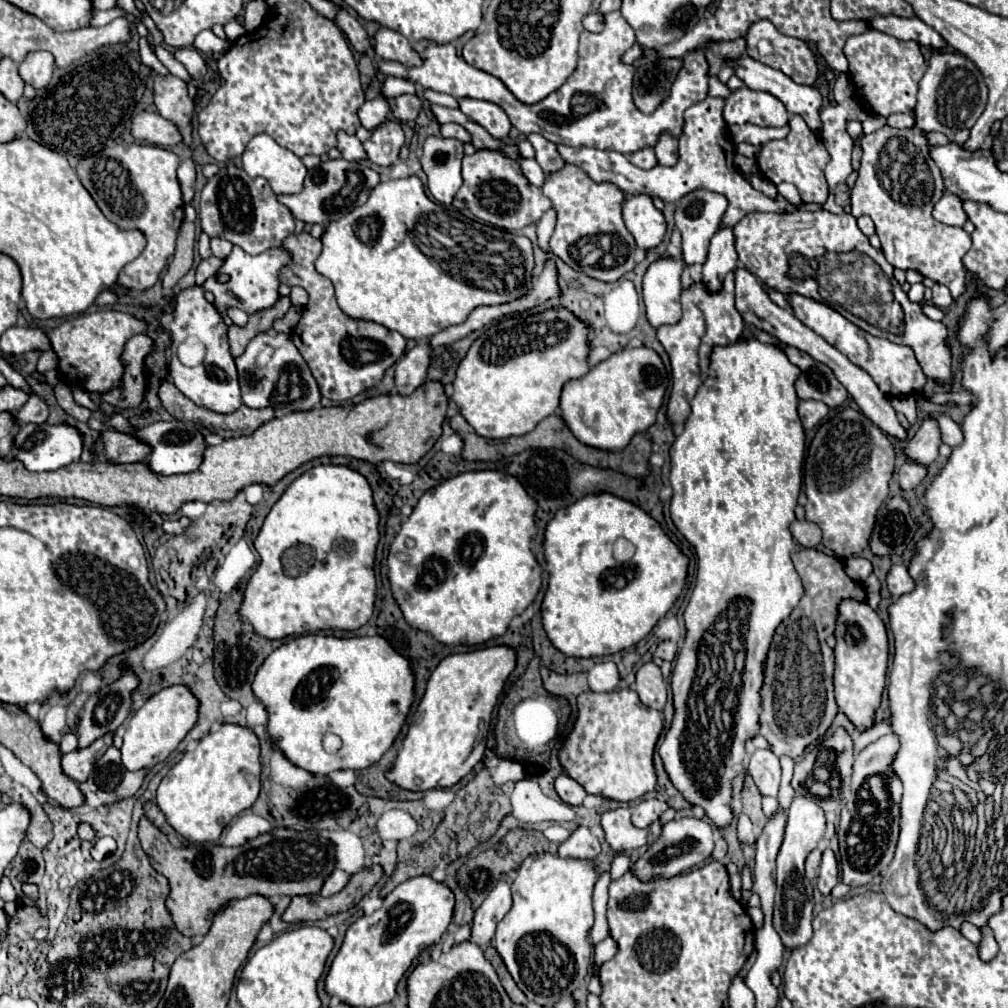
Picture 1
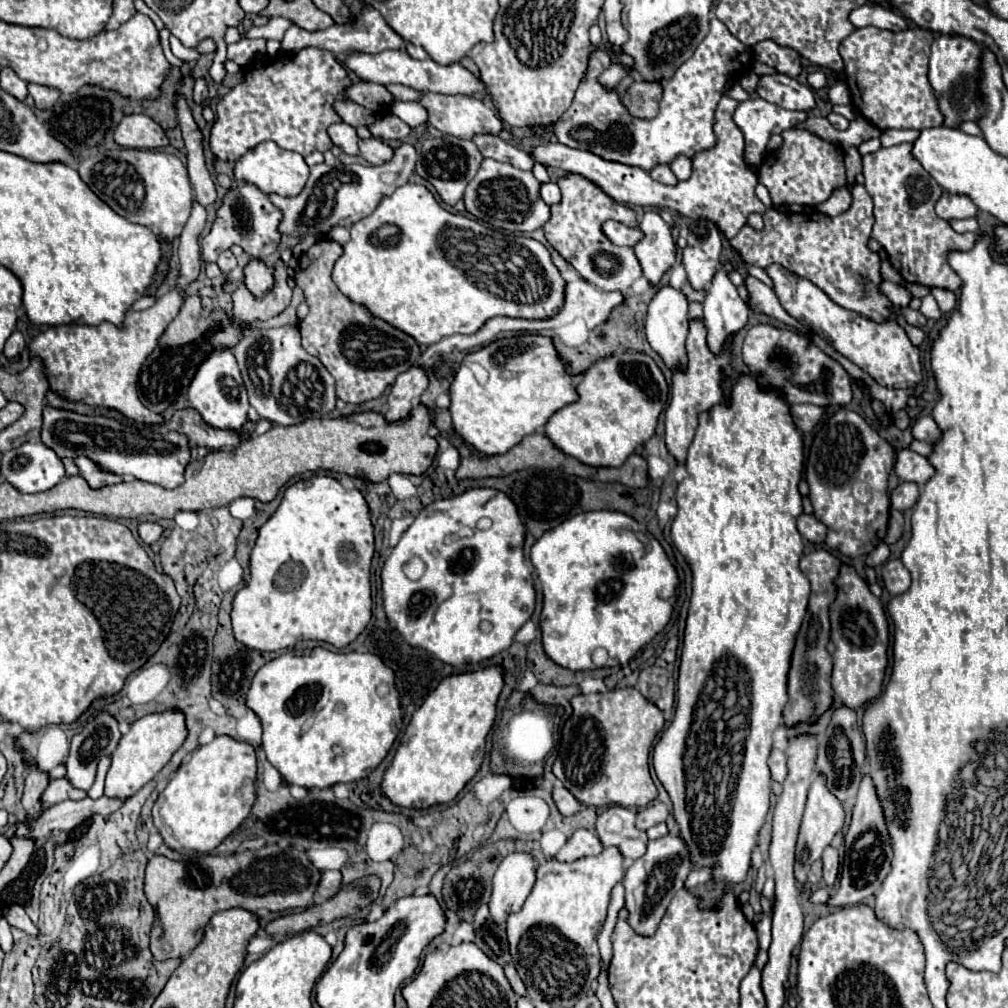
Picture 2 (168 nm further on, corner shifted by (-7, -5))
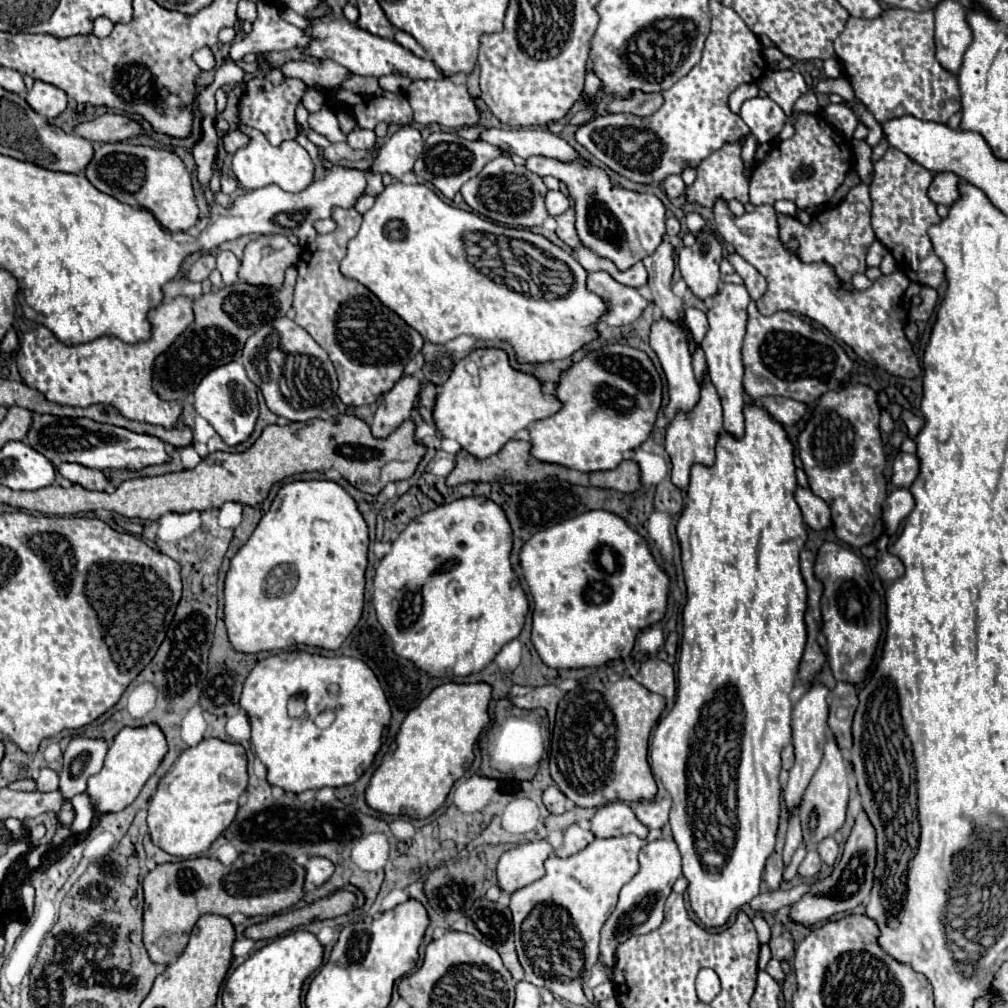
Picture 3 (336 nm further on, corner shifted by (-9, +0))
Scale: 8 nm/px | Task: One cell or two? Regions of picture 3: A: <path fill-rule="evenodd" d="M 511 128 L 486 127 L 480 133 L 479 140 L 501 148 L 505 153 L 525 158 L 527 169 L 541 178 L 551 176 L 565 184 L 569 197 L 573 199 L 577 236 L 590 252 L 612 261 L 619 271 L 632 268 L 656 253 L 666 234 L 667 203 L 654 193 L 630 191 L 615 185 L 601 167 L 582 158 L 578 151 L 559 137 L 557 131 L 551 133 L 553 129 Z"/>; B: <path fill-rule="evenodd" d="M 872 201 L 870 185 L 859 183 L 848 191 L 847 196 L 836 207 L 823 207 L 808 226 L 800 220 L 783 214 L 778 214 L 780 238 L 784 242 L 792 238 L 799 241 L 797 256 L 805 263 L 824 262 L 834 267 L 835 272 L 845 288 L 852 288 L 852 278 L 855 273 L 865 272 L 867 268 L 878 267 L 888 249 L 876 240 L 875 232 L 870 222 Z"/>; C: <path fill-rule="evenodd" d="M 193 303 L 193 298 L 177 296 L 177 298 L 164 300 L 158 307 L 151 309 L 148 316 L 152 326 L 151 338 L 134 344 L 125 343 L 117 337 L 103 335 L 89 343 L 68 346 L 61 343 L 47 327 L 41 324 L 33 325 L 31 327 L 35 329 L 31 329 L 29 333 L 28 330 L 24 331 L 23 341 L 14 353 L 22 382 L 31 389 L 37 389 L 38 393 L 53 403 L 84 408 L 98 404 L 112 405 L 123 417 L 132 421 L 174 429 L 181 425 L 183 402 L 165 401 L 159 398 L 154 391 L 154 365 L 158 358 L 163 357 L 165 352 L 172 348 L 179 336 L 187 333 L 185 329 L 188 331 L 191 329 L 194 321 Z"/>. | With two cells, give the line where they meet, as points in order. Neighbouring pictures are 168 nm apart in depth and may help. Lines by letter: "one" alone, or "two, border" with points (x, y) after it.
A: two, border (581, 158), (577, 157), (574, 160), (566, 161), (538, 154), (529, 156), (526, 160)
B: two, border (875, 239), (866, 251), (865, 264), (868, 267)
C: one

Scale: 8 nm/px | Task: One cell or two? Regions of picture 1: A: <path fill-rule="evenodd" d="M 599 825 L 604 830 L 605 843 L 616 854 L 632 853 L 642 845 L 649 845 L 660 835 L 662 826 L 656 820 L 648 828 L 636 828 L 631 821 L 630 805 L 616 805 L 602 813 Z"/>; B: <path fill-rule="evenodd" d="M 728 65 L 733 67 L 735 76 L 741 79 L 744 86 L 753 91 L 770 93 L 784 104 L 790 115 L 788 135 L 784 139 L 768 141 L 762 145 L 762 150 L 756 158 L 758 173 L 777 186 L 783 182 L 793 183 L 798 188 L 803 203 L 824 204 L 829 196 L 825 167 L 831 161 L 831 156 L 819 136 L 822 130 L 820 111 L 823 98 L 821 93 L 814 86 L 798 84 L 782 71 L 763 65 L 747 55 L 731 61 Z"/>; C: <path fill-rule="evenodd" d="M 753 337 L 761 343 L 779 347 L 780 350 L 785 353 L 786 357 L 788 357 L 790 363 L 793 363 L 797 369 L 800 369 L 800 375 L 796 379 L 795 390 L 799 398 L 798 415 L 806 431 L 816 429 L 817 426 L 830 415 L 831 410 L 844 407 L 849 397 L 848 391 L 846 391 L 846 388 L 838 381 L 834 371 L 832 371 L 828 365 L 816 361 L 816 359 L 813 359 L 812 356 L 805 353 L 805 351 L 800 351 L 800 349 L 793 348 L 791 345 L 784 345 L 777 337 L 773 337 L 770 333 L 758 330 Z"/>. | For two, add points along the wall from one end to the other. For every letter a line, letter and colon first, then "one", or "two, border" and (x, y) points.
A: one
B: two, border (790, 116), (798, 114), (818, 134)
C: two, border (799, 400), (820, 400), (830, 410)

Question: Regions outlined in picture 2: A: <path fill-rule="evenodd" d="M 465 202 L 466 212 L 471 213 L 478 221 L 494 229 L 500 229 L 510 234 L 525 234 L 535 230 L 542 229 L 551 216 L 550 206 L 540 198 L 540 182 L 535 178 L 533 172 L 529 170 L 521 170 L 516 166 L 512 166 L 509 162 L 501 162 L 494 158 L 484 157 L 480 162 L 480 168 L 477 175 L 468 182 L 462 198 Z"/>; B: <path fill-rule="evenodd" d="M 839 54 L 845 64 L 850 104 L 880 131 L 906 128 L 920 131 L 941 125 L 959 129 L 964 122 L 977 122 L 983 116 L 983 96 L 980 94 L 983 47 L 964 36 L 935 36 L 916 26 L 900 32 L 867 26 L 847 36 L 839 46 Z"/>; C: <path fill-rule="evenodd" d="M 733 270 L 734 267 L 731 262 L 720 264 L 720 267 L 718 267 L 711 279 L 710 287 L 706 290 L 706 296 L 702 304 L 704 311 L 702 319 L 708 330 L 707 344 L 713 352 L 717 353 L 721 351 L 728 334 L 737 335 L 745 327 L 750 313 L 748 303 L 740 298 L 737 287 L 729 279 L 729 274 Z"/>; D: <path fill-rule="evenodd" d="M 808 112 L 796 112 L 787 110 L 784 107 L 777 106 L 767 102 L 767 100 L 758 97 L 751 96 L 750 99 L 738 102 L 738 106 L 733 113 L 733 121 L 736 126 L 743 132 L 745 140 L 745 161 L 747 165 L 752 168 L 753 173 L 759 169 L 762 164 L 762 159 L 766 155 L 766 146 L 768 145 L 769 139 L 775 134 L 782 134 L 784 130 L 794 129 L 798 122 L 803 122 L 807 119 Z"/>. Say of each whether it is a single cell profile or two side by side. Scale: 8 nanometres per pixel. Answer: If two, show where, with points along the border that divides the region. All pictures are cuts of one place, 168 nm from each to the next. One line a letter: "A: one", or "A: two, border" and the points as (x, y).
A: one
B: two, border (935, 36), (929, 50), (927, 79), (935, 104), (942, 116), (942, 124)
C: one
D: one

